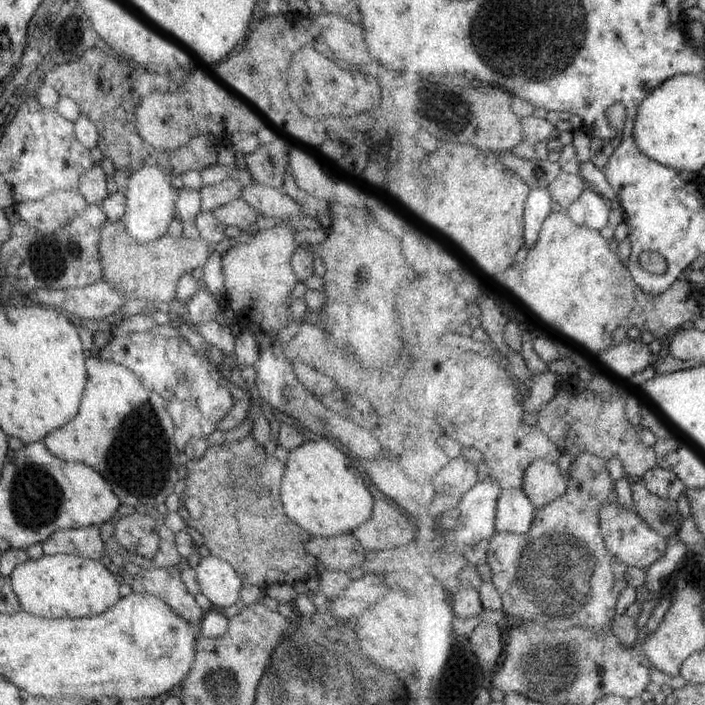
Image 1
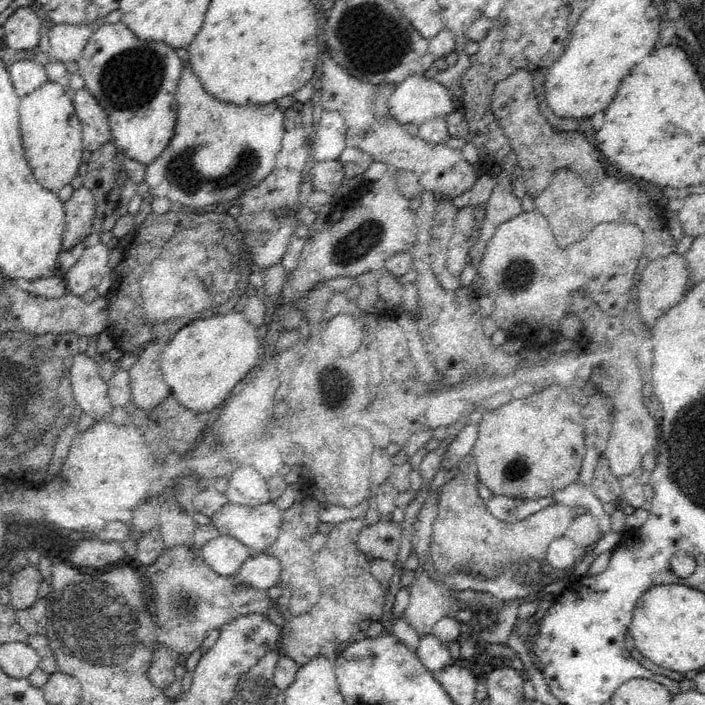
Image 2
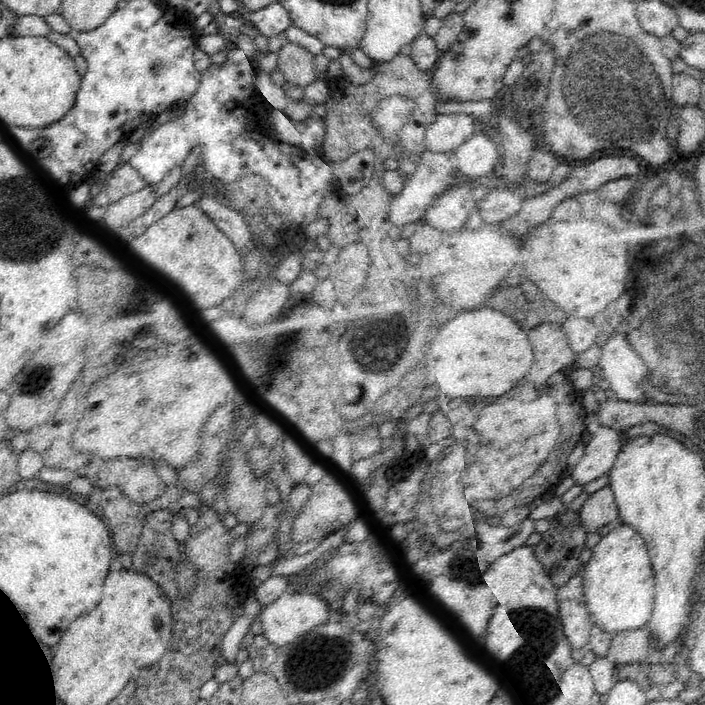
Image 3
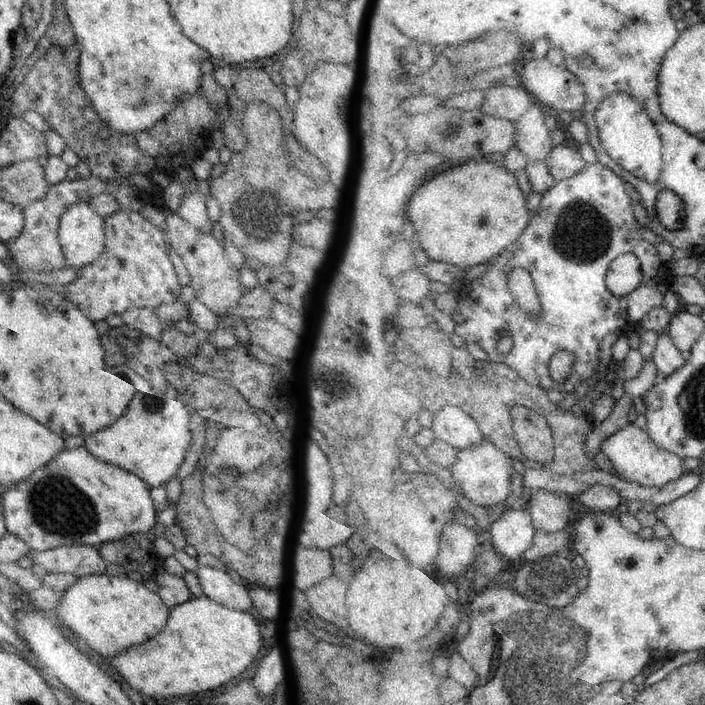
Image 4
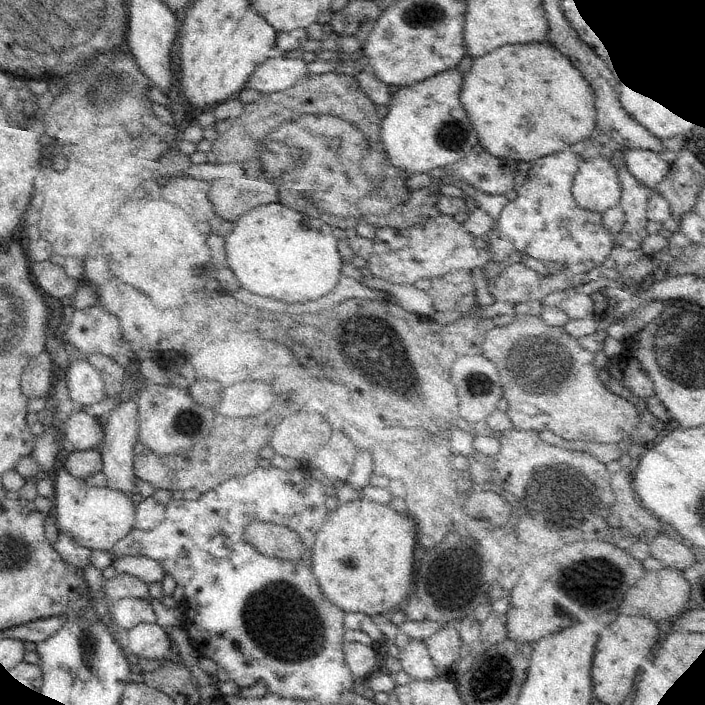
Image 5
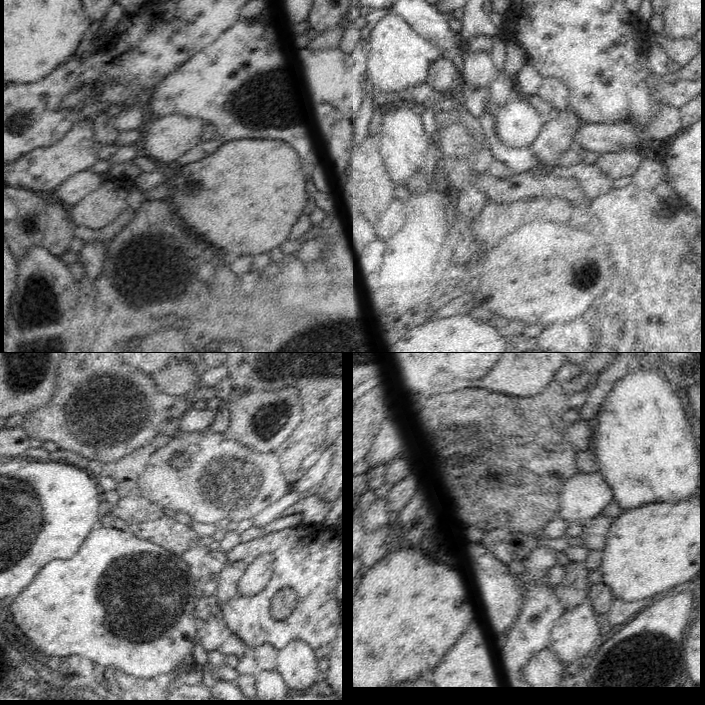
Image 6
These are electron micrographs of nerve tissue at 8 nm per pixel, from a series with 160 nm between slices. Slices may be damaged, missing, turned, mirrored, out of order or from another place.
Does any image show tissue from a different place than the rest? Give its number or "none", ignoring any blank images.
none

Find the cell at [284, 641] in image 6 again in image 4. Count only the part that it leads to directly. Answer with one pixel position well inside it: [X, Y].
[133, 272]

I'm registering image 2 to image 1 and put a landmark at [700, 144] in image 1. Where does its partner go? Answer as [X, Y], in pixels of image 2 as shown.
[650, 640]

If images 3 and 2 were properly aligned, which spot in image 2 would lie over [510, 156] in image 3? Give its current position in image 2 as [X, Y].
[194, 566]

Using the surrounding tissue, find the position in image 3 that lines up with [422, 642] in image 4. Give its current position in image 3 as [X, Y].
[607, 231]

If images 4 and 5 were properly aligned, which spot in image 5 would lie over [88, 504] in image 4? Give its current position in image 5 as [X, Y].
[411, 30]

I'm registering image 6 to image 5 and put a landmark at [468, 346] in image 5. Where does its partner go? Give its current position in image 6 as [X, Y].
[303, 424]

